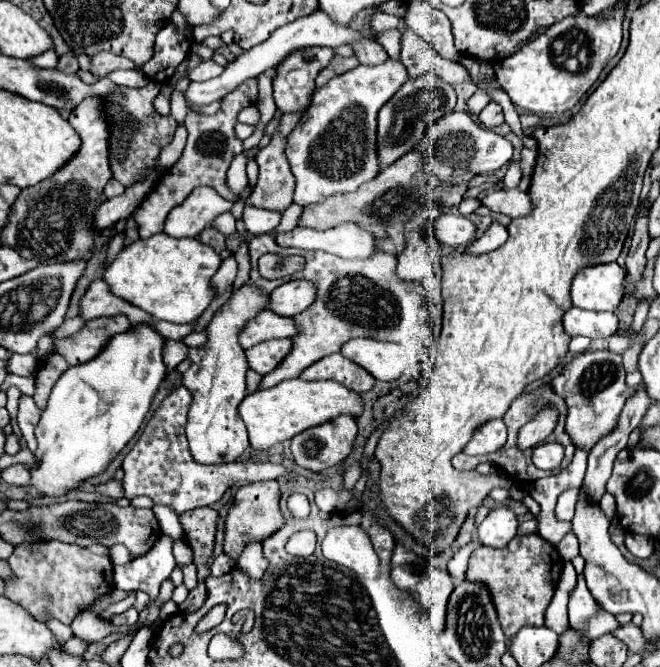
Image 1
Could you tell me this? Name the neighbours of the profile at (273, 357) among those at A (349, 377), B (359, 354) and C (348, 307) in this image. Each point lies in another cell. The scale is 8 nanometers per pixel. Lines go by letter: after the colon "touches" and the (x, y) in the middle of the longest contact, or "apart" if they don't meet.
A: apart
B: apart
C: touches (282, 360)

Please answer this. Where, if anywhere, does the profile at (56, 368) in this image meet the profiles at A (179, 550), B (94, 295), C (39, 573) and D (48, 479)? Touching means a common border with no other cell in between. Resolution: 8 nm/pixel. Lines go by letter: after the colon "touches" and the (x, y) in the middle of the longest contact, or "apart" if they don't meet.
A: apart
B: apart
C: apart
D: touches (52, 388)

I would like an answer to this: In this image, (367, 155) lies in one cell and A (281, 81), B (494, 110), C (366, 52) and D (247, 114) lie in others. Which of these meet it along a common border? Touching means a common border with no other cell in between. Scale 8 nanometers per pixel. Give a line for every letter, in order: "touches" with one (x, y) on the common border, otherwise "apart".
A: touches (310, 99)
B: apart
C: touches (374, 64)
D: apart

